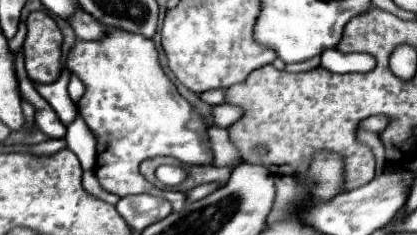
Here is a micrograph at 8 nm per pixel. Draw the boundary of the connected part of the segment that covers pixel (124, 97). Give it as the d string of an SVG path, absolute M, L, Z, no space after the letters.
M115 27L115 29L109 29L107 35L103 35L103 39L77 41L67 55L67 67L75 75L79 75L79 79L83 79L87 87L87 93L79 101L79 115L83 115L85 123L97 137L95 175L99 183L103 185L103 189L119 197L137 195L137 193L157 195L157 197L167 199L173 211L181 211L185 207L185 193L173 193L173 191L165 191L165 189L151 185L139 173L139 163L149 157L169 155L187 165L207 165L207 163L213 163L213 157L211 157L211 147L207 141L207 125L201 121L197 111L177 93L175 85L163 73L155 43L143 35L131 35Z

